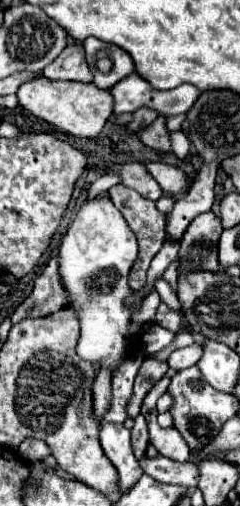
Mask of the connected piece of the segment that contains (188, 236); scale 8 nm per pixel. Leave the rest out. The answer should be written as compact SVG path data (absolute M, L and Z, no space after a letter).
M213 211L193 219L181 241L179 271L219 271L221 265L217 261L217 243L221 231L221 219Z

